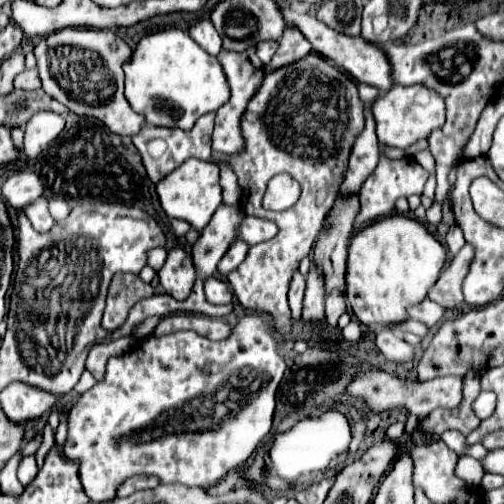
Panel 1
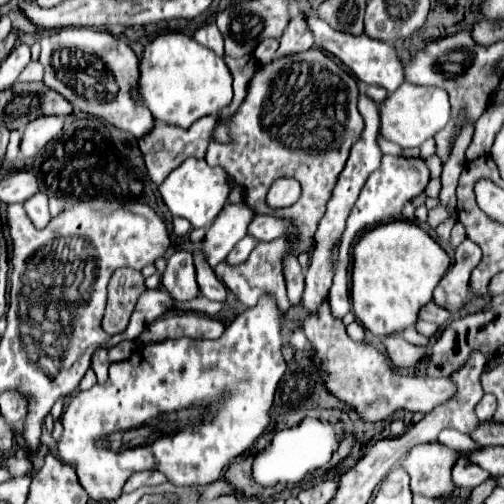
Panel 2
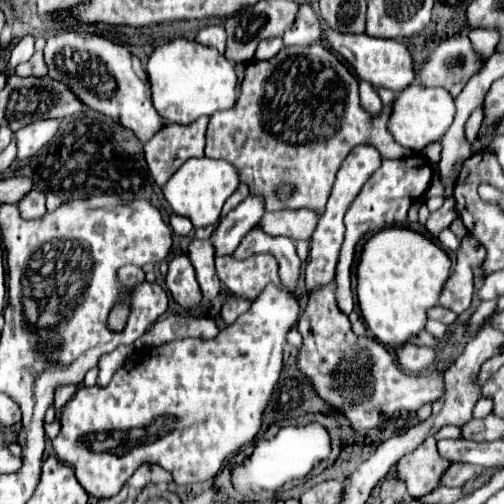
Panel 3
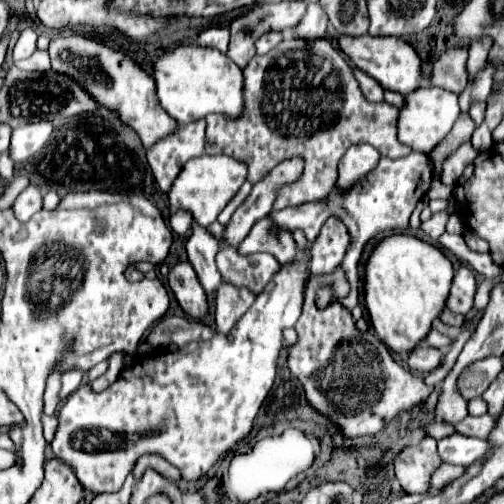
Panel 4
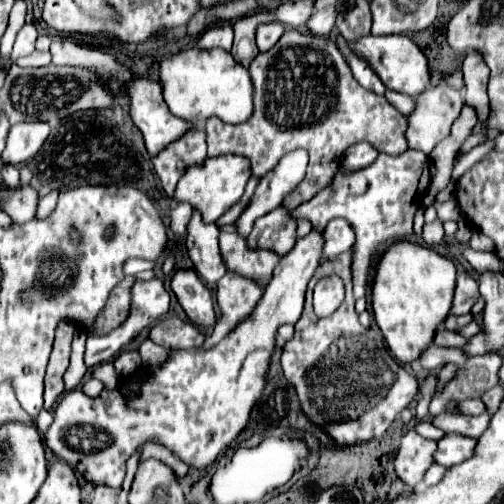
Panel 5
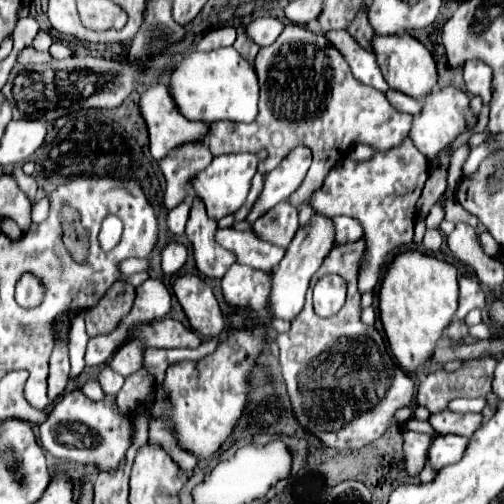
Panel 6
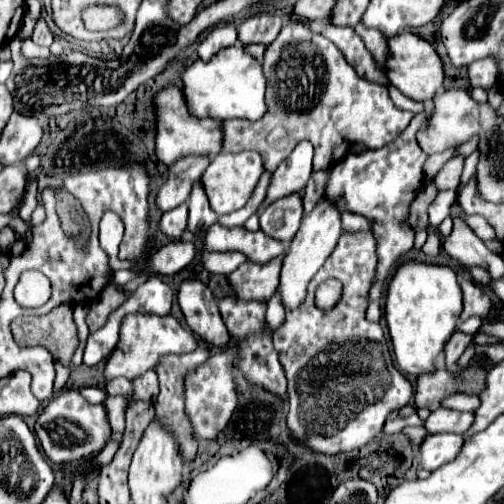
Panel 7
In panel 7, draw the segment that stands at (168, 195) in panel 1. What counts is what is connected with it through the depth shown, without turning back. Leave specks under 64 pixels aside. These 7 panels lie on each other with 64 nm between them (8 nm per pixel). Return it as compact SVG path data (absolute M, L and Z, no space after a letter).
M220 152L218 156L214 156L210 166L206 168L206 172L202 176L212 210L218 216L240 210L248 202L248 198L252 196L262 172L264 172L264 162L262 162L262 156L258 152L240 152L240 154Z

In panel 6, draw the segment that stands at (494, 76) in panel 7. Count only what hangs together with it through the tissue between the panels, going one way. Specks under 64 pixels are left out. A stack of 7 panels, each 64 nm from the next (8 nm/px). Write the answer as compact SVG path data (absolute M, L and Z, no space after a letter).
M468 60L468 64L464 64L464 82L466 82L466 90L470 94L478 94L482 96L484 104L490 102L492 92L492 68L486 66L480 60Z

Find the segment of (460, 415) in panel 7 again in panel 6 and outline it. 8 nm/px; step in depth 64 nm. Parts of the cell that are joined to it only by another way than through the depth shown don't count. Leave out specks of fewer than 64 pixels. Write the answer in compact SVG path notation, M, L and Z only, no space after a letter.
M446 408L430 414L428 422L438 434L460 434L470 438L480 428L480 414L458 414Z

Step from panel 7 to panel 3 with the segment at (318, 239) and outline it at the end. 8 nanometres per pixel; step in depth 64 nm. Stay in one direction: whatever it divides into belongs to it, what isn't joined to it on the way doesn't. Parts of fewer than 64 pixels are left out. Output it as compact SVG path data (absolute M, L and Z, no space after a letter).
M268 284L262 294L256 298L256 302L252 302L250 310L244 312L242 316L238 316L238 320L228 326L228 328L222 328L218 332L216 338L212 340L196 340L196 338L188 338L188 340L176 340L176 342L168 342L164 346L158 346L158 348L146 348L146 350L138 350L134 352L122 368L118 368L118 372L114 374L112 382L106 386L106 388L98 388L98 386L82 386L78 388L78 392L72 396L72 400L62 408L62 414L60 414L60 434L52 440L52 446L54 446L54 452L56 456L74 468L76 472L76 478L78 482L82 484L82 488L94 496L94 498L108 498L108 496L116 496L120 492L120 488L128 482L128 478L132 476L132 472L142 464L142 462L156 462L160 464L162 468L170 470L174 474L174 482L176 484L194 484L194 482L204 482L204 480L210 480L214 478L220 470L222 470L222 462L226 456L230 456L232 452L236 452L238 448L250 444L258 430L260 430L260 422L262 422L262 414L264 414L264 408L272 396L272 390L278 382L278 376L280 376L280 370L282 370L282 346L284 346L284 340L286 340L286 334L288 330L292 328L292 324L298 320L300 316L300 304L298 304L298 298L296 294L292 294L284 284L276 286L276 284Z

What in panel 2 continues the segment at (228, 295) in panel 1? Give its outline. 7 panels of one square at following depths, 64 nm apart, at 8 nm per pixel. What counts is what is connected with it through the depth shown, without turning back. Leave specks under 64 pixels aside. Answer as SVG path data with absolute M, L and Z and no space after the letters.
M194 250L194 266L196 266L196 274L198 274L198 286L200 292L208 298L208 300L216 300L216 302L224 302L226 300L226 288L224 284L216 278L212 266L208 264L206 256L202 250Z

